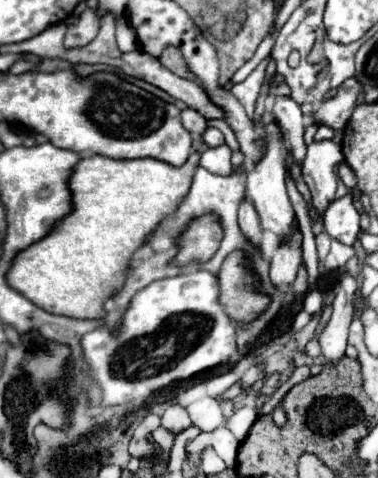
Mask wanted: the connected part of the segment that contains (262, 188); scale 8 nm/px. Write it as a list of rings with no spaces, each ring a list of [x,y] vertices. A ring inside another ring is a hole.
[[[271,124],[265,128],[265,146],[267,154],[263,160],[247,174],[247,200],[255,206],[261,228],[267,232],[273,232],[279,242],[289,242],[289,238],[295,234],[295,212],[289,202],[287,190],[285,190],[285,158],[287,158],[287,148],[281,140],[281,130],[277,124]]]

